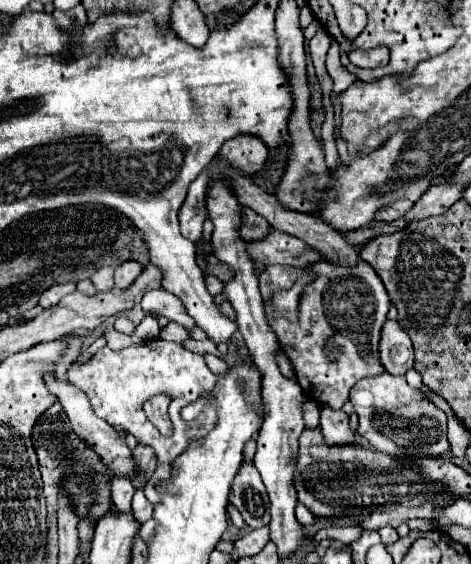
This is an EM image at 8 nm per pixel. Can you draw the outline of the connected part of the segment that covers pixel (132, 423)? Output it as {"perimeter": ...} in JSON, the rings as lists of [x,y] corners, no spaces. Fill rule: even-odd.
{"perimeter":[[[148,339],[120,351],[114,351],[106,345],[94,353],[92,361],[74,363],[66,375],[72,385],[82,387],[86,391],[98,417],[102,417],[114,429],[124,429],[138,443],[152,447],[160,463],[170,463],[174,457],[178,457],[178,453],[186,449],[186,441],[190,437],[204,437],[210,431],[208,425],[202,425],[202,429],[188,429],[180,417],[182,405],[196,401],[198,395],[206,393],[206,389],[214,385],[216,377],[206,367],[202,355],[184,349],[180,343],[166,339]],[[158,393],[164,393],[172,399],[170,401],[170,419],[174,425],[172,437],[162,437],[142,411],[144,401],[148,401],[152,395]]]}

